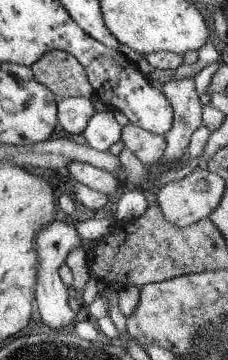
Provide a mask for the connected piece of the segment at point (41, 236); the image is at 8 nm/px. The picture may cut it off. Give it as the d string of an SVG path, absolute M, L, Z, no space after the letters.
M54 221L46 226L42 226L42 230L34 236L34 252L38 258L38 270L36 271L36 284L34 294L34 306L38 310L40 322L48 328L48 330L60 330L59 328L67 328L74 321L75 314L68 307L66 298L70 290L60 281L58 277L58 268L66 262L69 253L82 246L85 251L90 250L95 244L92 242L82 242L78 238L78 232L75 227L67 222Z

